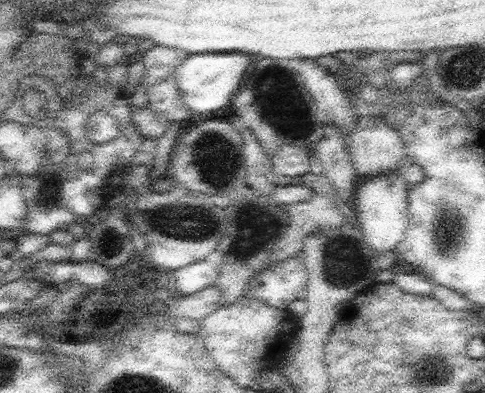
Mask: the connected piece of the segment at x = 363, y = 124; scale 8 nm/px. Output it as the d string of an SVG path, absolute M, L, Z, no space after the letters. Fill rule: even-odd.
M361 116L361 118L357 118L353 134L349 136L347 144L349 144L347 150L349 150L351 162L355 166L359 180L363 180L365 176L369 178L369 176L399 172L403 168L403 164L407 164L405 162L405 142L401 140L401 136L395 128L385 124L385 120L381 116Z

